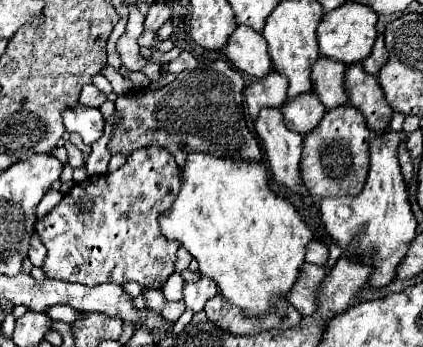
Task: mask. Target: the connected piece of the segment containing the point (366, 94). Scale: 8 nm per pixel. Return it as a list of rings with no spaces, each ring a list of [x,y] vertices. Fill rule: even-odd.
[[[361,63],[349,65],[345,73],[345,89],[351,105],[363,113],[367,127],[375,135],[387,133],[393,109],[387,105],[377,77],[367,75]]]

